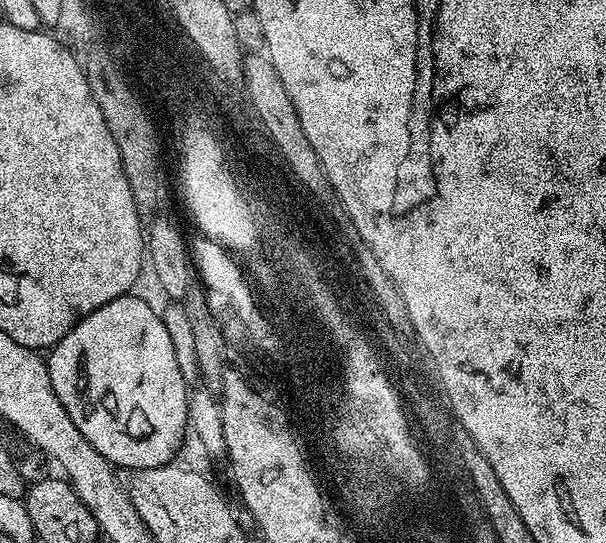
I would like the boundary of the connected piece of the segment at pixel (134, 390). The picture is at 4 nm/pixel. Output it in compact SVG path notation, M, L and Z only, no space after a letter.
M136 296L119 297L102 307L98 307L98 311L86 315L57 345L52 346L46 357L54 395L58 395L62 407L66 407L66 415L70 415L74 427L78 427L78 431L82 431L82 435L86 439L86 443L90 443L90 447L98 449L111 465L124 471L153 469L173 464L177 460L176 452L179 451L180 444L184 441L184 432L187 434L190 429L188 422L190 382L182 375L182 367L178 367L178 359L174 355L174 346L170 343L170 335L166 332L163 316L157 310L155 313L142 298Z

